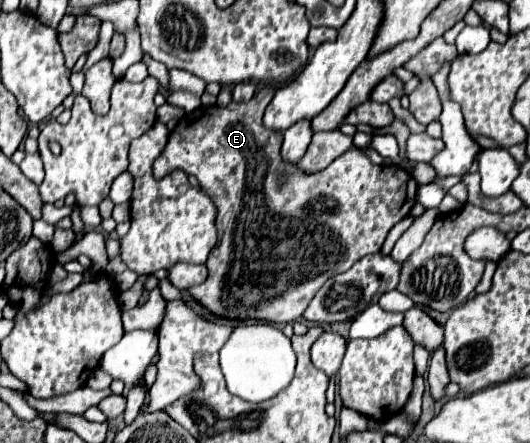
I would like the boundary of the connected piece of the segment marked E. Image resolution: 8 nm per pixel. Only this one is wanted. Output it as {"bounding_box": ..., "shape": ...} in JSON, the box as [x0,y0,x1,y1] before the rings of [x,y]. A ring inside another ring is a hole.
{"bounding_box":[152,85,418,323],"shape":[[[266,85],[264,89],[260,89],[250,101],[246,103],[230,103],[226,107],[200,107],[188,115],[184,115],[178,125],[174,127],[174,131],[170,133],[170,139],[168,139],[168,145],[164,147],[164,151],[158,155],[158,159],[154,161],[152,165],[152,173],[156,179],[162,179],[166,177],[168,173],[172,173],[174,169],[180,169],[184,173],[190,173],[198,179],[200,183],[200,189],[216,203],[218,207],[218,217],[216,217],[216,227],[218,227],[218,245],[212,249],[208,261],[206,261],[206,267],[208,267],[208,277],[202,285],[196,285],[190,289],[190,295],[194,297],[194,301],[198,301],[202,307],[206,307],[206,311],[216,317],[216,319],[222,319],[222,321],[232,321],[232,319],[238,319],[238,321],[244,321],[244,319],[258,319],[258,321],[266,321],[266,323],[294,323],[296,319],[302,317],[306,305],[312,301],[312,297],[316,295],[316,291],[330,279],[330,277],[336,277],[344,271],[348,271],[356,261],[360,261],[364,255],[370,255],[370,253],[378,253],[382,249],[382,243],[388,235],[388,231],[398,223],[402,221],[410,209],[414,207],[416,203],[416,191],[418,191],[418,183],[414,181],[414,177],[396,167],[396,165],[388,165],[388,167],[376,167],[370,163],[368,155],[362,151],[362,149],[350,149],[346,151],[342,157],[338,157],[334,163],[330,163],[326,169],[322,171],[316,171],[316,173],[304,173],[298,165],[292,165],[288,161],[282,159],[280,155],[280,147],[282,147],[282,133],[280,131],[270,131],[262,125],[262,117],[264,117],[264,109],[266,105],[272,101],[274,97],[274,87],[272,85]]]}

